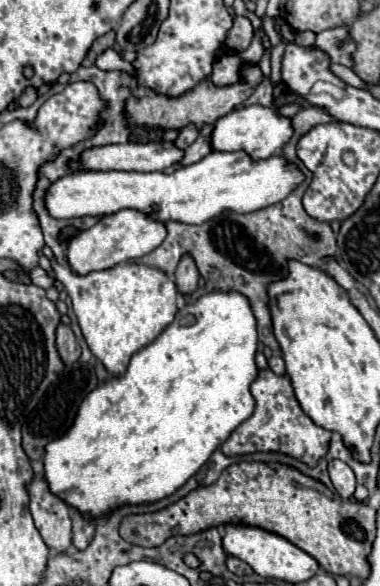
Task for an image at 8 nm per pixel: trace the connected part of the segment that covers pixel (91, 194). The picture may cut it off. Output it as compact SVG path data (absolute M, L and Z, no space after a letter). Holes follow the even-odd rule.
M244 150L240 152L210 152L206 158L202 158L196 164L182 166L174 170L172 174L166 172L80 172L72 176L64 176L58 182L54 182L46 194L46 206L54 218L80 218L80 216L100 216L100 214L114 214L124 208L140 210L146 214L152 214L154 218L162 222L178 220L186 224L204 224L208 218L214 218L216 214L224 210L232 212L256 212L262 208L268 208L280 200L284 200L298 184L304 182L304 172L288 162L284 156L274 154L272 158L264 160L252 160ZM152 206L158 206L158 212L154 214Z

